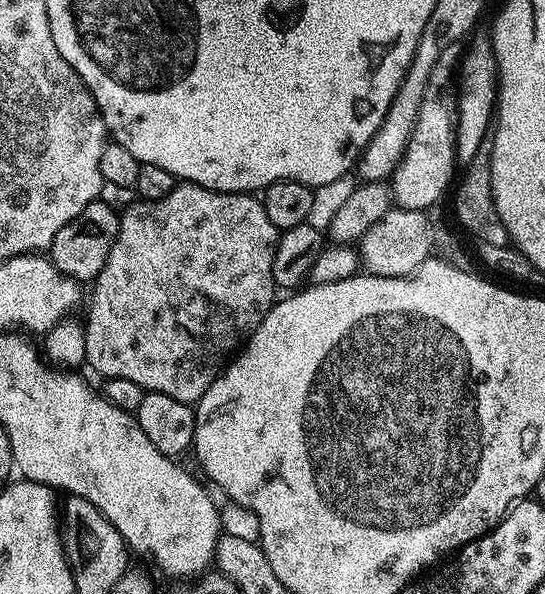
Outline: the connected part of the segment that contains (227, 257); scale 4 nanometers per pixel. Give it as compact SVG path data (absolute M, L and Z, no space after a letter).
M181 181L173 186L171 193L167 193L167 197L134 201L130 207L120 212L117 236L107 253L107 261L91 284L93 300L89 303L89 316L83 319L85 363L93 366L105 379L123 377L123 381L135 381L135 385L139 385L146 393L150 391L163 393L167 397L175 397L175 401L195 405L201 400L203 393L207 393L207 389L217 380L217 376L221 374L230 356L248 340L274 305L272 259L278 238L278 229L275 225L271 225L260 198L249 193L236 195L230 191L212 191L194 183Z

